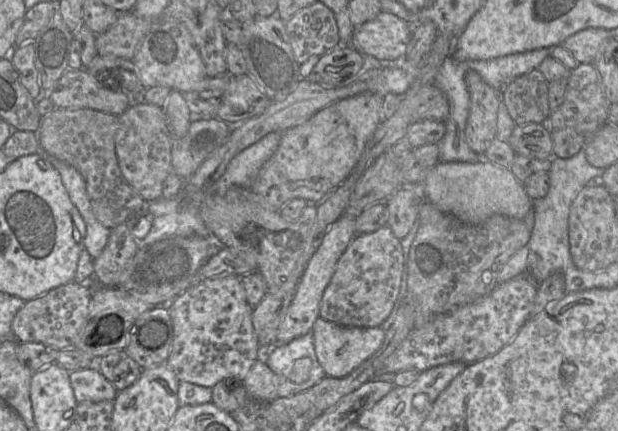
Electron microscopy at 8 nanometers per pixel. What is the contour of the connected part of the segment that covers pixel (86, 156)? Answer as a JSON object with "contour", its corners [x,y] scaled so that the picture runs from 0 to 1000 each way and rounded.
{"contour":[[[89,251],[66,274],[60,318],[65,348],[125,392],[139,425],[139,443],[155,508],[183,531],[236,483],[235,466],[199,411],[186,348],[191,269],[131,251]]]}

